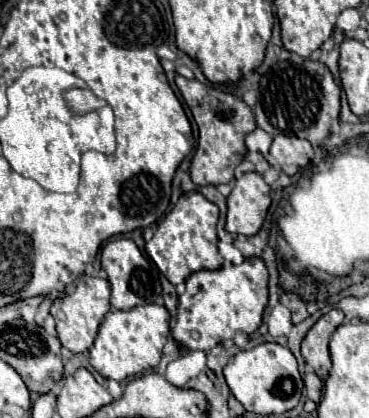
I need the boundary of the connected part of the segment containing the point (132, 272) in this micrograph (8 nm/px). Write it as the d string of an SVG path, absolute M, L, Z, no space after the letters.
M125 236L109 239L101 250L101 268L107 272L107 280L111 284L111 306L117 310L131 310L133 306L143 304L161 304L161 282L159 270L149 260L137 244Z

